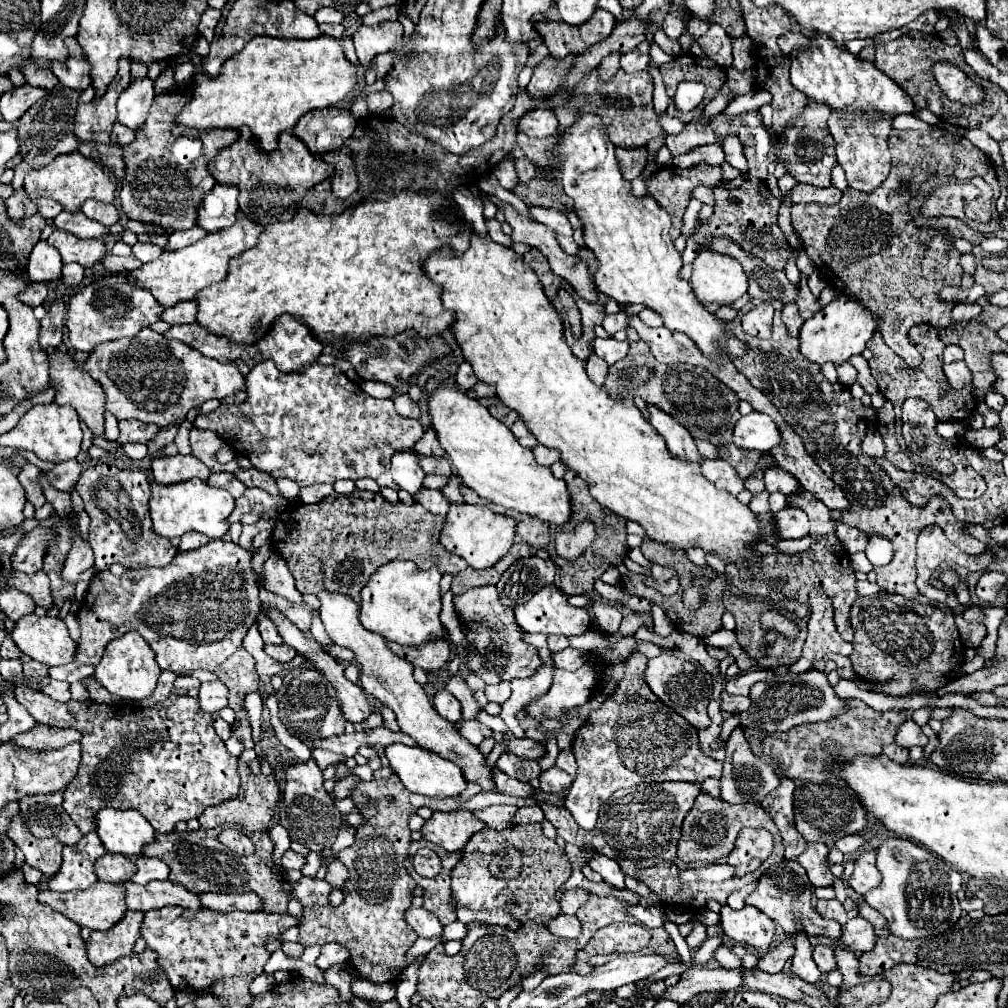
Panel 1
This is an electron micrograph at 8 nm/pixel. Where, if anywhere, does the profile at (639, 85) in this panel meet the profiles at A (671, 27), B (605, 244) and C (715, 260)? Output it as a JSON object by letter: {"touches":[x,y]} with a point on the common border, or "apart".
{"A":"apart","B":{"touches":[605,126]},"C":"apart"}

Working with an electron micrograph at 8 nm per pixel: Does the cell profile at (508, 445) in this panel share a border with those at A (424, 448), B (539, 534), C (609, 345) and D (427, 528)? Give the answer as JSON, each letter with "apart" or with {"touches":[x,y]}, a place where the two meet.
{"A":{"touches":[437,441]},"B":{"touches":[537,518]},"C":"apart","D":"apart"}

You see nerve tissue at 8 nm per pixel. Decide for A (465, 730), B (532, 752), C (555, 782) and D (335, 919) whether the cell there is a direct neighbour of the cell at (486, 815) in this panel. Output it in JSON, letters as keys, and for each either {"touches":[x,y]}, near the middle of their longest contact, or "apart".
{"A":"apart","B":"apart","C":"apart","D":{"touches":[496,805]}}

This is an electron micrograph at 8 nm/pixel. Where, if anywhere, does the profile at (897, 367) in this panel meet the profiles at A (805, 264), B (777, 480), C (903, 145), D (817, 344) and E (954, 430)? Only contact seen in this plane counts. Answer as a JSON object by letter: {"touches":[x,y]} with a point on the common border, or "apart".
{"A":"apart","B":"apart","C":{"touches":[909,340]},"D":{"touches":[870,338]},"E":{"touches":[953,420]}}

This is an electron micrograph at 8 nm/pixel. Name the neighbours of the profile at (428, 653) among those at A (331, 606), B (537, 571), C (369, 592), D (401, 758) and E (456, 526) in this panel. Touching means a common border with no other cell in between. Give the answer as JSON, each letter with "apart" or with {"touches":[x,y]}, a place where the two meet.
{"A":{"touches":[399,655]},"B":"apart","C":{"touches":[418,644]},"D":"apart","E":"apart"}

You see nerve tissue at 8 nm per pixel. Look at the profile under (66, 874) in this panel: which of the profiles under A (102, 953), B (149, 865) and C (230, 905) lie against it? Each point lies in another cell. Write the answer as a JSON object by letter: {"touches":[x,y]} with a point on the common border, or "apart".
{"A":"apart","B":"apart","C":"apart"}

